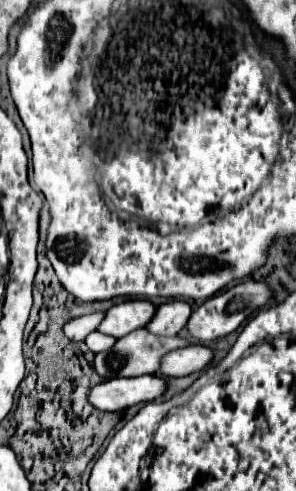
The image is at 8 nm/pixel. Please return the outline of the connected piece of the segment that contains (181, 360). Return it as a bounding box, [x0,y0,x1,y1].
[160,346,214,378]

